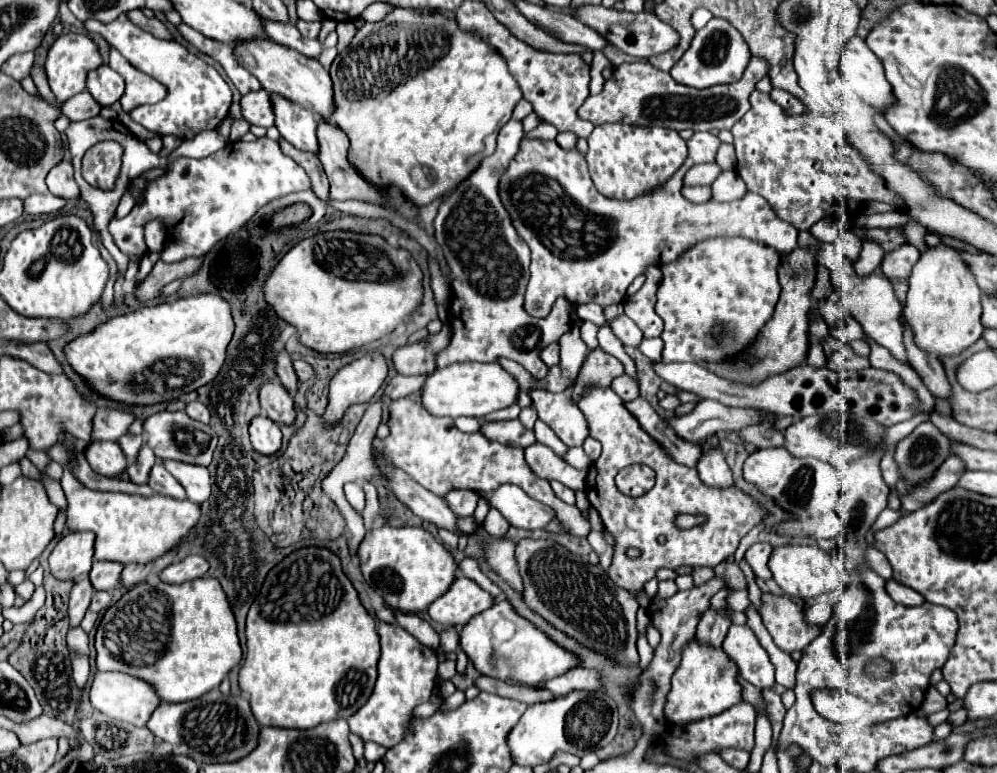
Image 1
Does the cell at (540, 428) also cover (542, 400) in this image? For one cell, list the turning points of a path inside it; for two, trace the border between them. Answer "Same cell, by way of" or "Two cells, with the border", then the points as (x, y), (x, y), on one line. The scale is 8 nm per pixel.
Two cells, with the border (539, 418), (543, 423), (547, 423), (555, 431), (557, 437), (569, 448)

